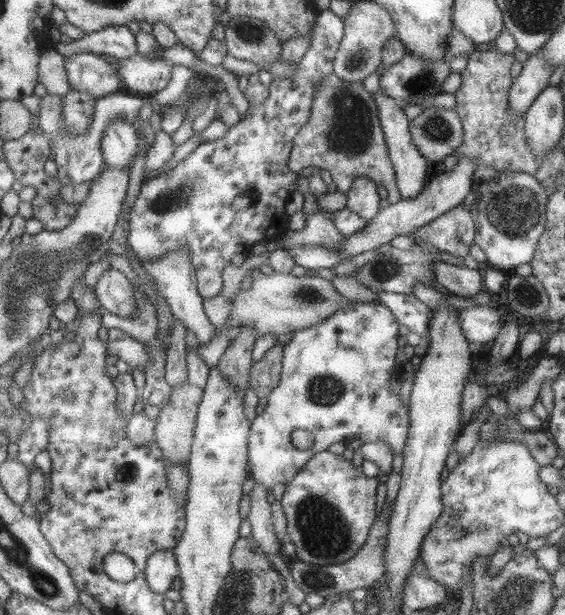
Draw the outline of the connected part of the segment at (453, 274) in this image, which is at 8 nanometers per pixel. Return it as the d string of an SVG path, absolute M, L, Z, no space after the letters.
M439 261L433 262L431 271L433 271L437 287L454 295L475 296L485 289L481 284L481 269L470 269Z

